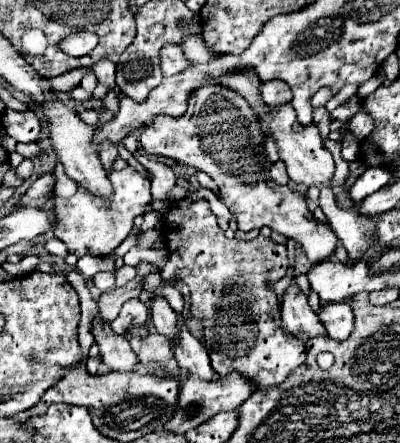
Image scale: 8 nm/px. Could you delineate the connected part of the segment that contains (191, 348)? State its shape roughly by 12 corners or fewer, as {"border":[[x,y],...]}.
{"border":[[184,325],[172,345],[178,367],[204,381],[216,379],[206,347]]}

